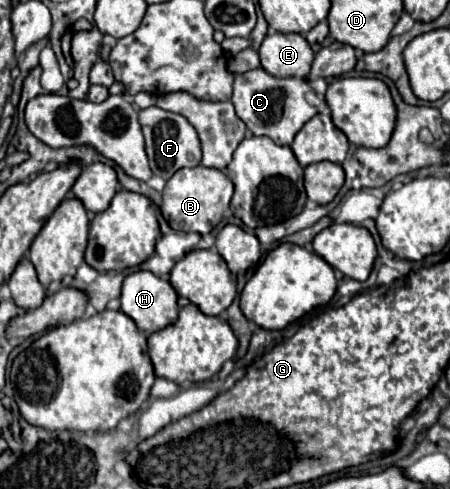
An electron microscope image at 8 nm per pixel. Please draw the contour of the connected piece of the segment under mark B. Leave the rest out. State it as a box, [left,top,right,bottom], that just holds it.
[160,166,232,236]

